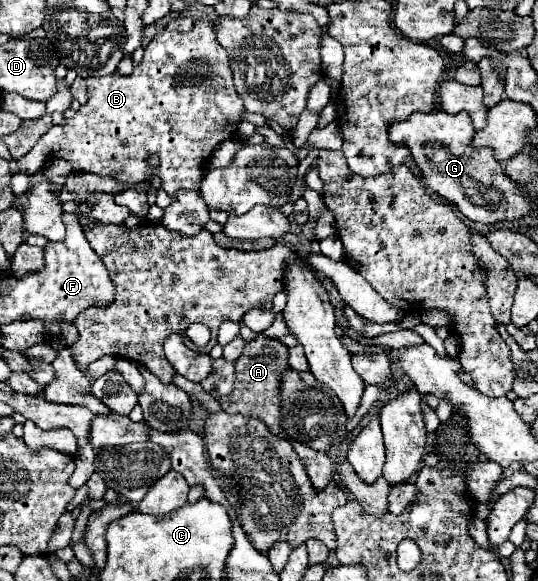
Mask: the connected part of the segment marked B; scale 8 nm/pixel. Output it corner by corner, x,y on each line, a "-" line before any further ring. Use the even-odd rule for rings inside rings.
198,20
194,24
194,28
190,32
170,32
170,30
162,30
160,34
156,34
150,44
146,46
144,50
144,60
142,64
138,64
132,72
132,76
118,76
118,74
110,74
110,76
102,76
102,78
86,78
86,84
88,84
88,102
84,106
80,106
80,110
66,110
64,112
64,118
66,118
66,124
64,126
52,126
40,140
38,144
26,154
22,156
16,164
18,164
18,172
30,172
30,174
38,174
42,170
42,164
48,160
48,158
62,158
62,160
68,160
72,164
72,170
74,172
92,172
92,174
100,174
100,176
110,176
118,182
120,190
126,190
130,184
138,184
142,180
146,180
148,176
160,176
162,178
162,188
174,196
180,188
186,188
186,190
194,190
198,192
198,184
204,176
204,162
206,158
212,154
212,150
228,140
228,138
234,138
236,134
236,128
240,124
240,114
244,112
244,104
242,104
242,98
236,94
236,88
234,88
234,82
232,82
232,72
230,72
230,66
228,66
228,56
226,56
226,50
218,44
216,40
216,28
208,22
208,20
-
146,154
158,154
160,156
160,166
158,168
152,168
148,162
146,162

